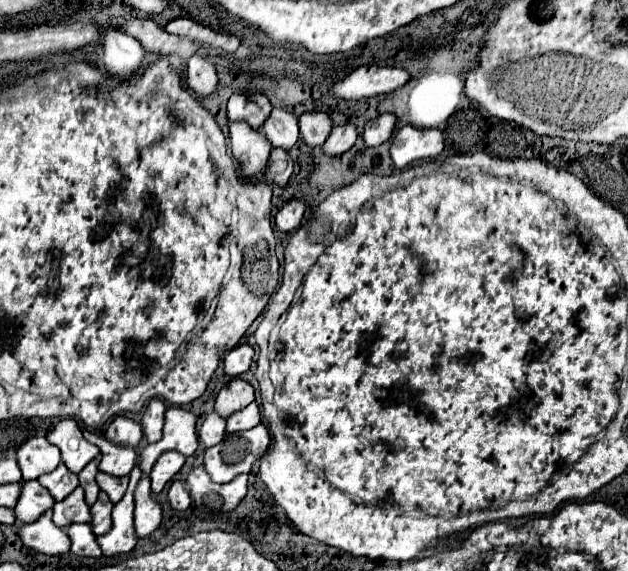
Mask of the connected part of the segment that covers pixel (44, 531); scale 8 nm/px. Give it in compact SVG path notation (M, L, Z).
M46 511L38 521L20 527L18 535L26 547L44 555L60 555L70 551L68 535L64 529L54 525L52 511Z

